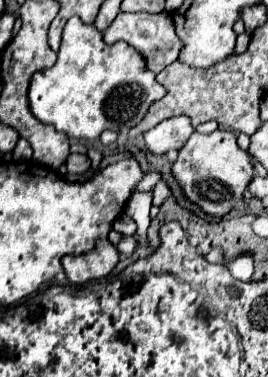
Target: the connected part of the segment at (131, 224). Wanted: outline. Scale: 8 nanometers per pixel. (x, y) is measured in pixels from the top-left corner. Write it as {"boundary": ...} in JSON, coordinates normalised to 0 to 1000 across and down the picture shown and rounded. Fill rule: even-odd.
{"boundary":[[[459,568],[425,586],[422,607],[459,623],[500,626],[507,618],[507,592],[470,568]]]}

